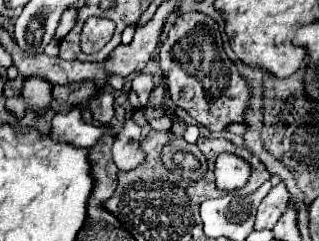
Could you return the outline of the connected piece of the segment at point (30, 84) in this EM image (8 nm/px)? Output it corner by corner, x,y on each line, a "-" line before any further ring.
40,76
26,78
24,88
22,88
26,104
38,106
40,110
50,104
50,92
52,92
52,86
48,82
44,82
44,78
40,78

